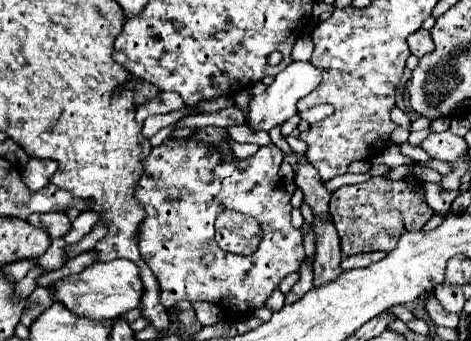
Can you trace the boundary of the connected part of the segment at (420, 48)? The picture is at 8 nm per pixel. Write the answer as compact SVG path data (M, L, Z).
M420 28L418 32L414 32L414 34L408 36L408 46L410 46L410 52L412 52L414 56L418 56L418 58L422 58L424 54L428 54L428 52L434 50L432 36L430 36L430 32L424 30L424 28Z

